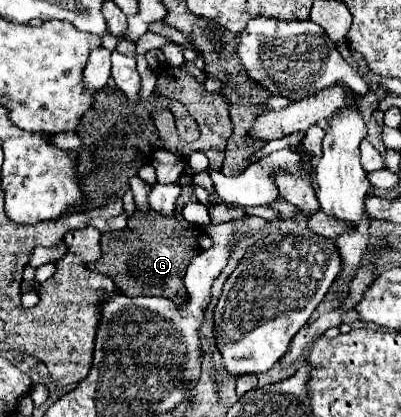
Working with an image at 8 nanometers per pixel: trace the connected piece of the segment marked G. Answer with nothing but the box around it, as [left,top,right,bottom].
[86,211,202,305]

